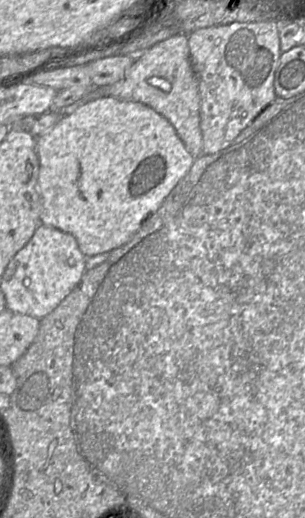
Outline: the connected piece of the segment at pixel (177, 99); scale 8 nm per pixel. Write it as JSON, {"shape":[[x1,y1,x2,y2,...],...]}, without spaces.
{"shape":[[178,33,166,40,163,40,148,50,146,50,143,54,138,54,135,63,132,65,132,67,128,70,125,77,110,85,110,86,99,86,99,87,106,87,106,96,113,96,117,97,123,100,129,100,129,101,136,101,140,102,142,104,145,104,152,109,154,109,156,112,160,113,162,116,164,116,175,128,177,134,179,135,180,139,182,140,183,144,185,145,188,152,190,152,194,157,198,157,202,154,202,132,200,128,200,94,199,94,199,85,197,76,193,70,193,67,191,65,191,58,190,58,190,49,188,44,188,36,189,34,185,33]]}

